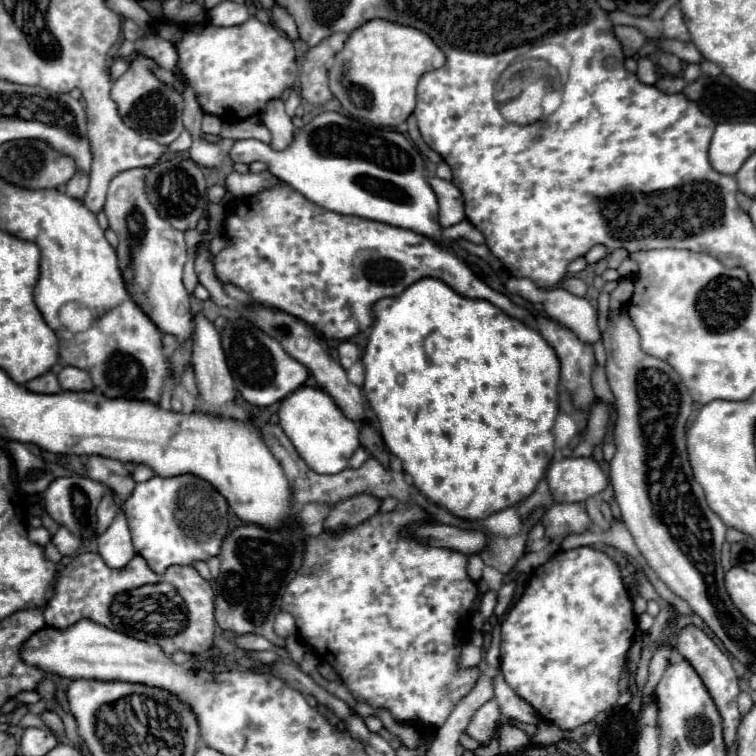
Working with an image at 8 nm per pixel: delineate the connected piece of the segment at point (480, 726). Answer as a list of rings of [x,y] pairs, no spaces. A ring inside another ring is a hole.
[[[487,701],[485,705],[481,705],[481,707],[473,713],[473,717],[471,717],[465,733],[467,733],[471,739],[479,741],[481,745],[489,745],[489,741],[491,741],[491,737],[493,737],[495,721],[497,721],[499,717],[501,717],[499,705],[497,705],[495,701]]]

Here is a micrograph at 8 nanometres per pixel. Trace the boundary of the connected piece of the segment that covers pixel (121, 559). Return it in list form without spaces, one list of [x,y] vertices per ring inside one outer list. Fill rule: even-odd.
[[[119,513],[111,523],[111,527],[103,535],[99,535],[97,553],[101,555],[105,565],[111,569],[121,569],[135,557],[131,533],[123,513]]]

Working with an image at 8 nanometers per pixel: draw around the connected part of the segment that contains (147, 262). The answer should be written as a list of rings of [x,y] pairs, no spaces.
[[[131,169],[119,173],[109,183],[105,213],[109,227],[117,233],[117,263],[129,297],[143,309],[143,313],[157,325],[161,333],[169,333],[183,345],[193,333],[191,297],[183,287],[183,265],[187,261],[187,245],[181,231],[175,231],[163,221],[155,207],[147,203],[143,177],[147,169]]]

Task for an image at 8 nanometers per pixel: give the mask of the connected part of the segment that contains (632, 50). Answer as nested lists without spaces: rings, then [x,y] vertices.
[[[617,25],[615,27],[615,35],[623,45],[625,57],[633,57],[647,43],[647,37],[639,29],[629,27],[629,25]]]

